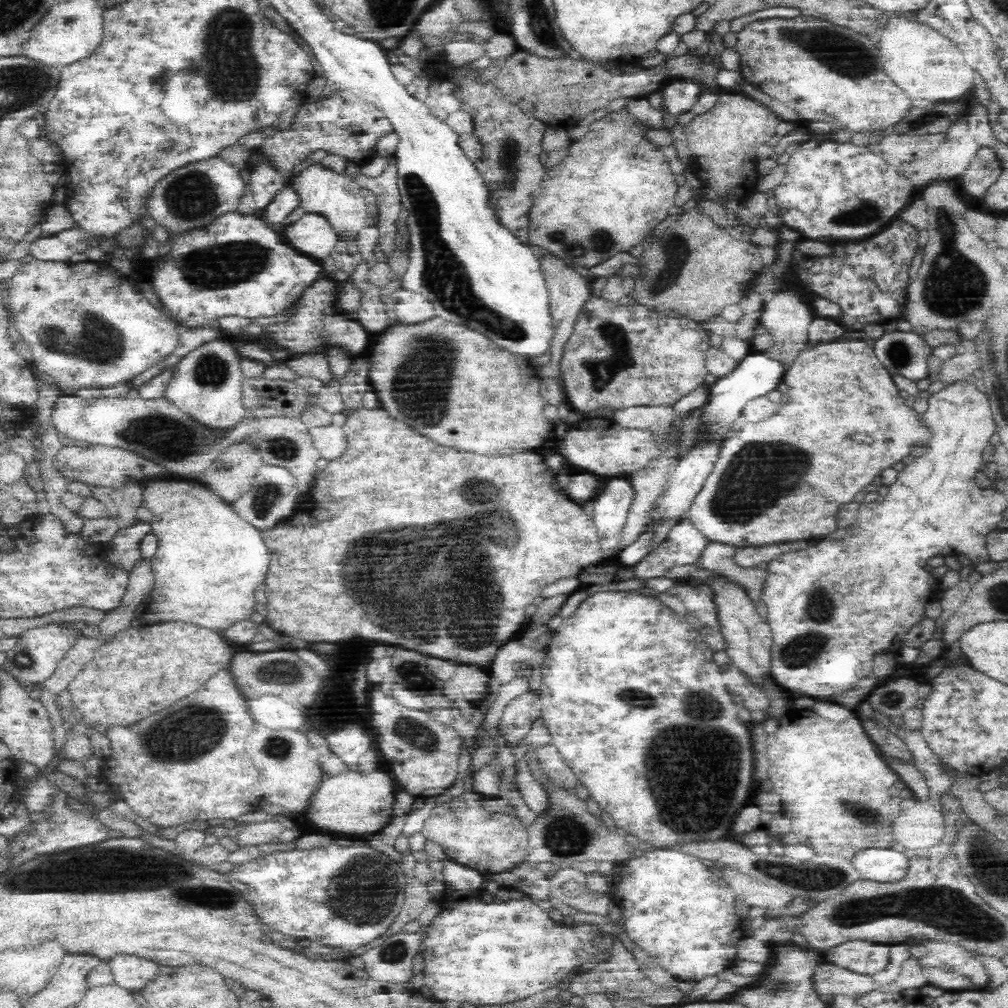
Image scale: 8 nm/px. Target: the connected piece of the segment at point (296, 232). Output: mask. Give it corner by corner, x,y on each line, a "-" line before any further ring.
306,214
301,220
286,226
282,236
290,248
318,263
330,256
337,241
337,234
328,221
314,214

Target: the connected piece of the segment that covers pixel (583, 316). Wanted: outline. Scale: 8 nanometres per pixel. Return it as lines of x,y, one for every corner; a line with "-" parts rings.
591,296
581,306
561,362
562,385
565,398
573,410
584,414
587,410
614,405
616,409
632,406
674,406
684,396
692,394
698,386
705,384
707,368
704,356
710,348
709,338
698,323
680,320
676,316
658,318
660,314
645,306
610,304

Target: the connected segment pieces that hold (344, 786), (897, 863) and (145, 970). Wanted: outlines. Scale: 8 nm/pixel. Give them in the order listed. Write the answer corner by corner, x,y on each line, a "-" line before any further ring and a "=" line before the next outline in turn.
379,765
376,770
366,774
356,766
346,767
333,775
326,775
322,784
318,786
318,790
314,792
314,796
310,798
310,805
308,808
308,818
312,824
316,824
322,830
328,832
344,832
344,834
370,834
376,836
384,828
384,826
395,821
392,812
394,802
396,802
396,793
399,787
396,779
392,776
390,770
384,766
=
870,847
868,850
859,850
851,862
862,879
879,883
900,882
909,868
906,854
892,850
890,847
=
116,953
106,960
114,982
126,990
140,990
157,970
156,964
132,954

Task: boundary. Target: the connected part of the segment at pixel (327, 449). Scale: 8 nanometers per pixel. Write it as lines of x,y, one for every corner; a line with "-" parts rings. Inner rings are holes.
339,420
326,428
312,428
310,433
312,433
314,445
326,460
333,461
344,456
348,439

